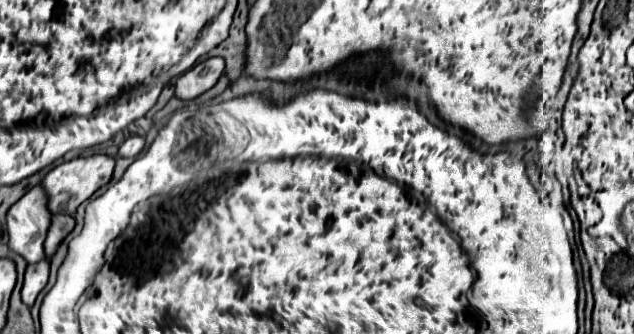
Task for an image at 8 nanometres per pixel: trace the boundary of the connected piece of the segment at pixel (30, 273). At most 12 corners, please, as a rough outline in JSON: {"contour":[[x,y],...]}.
{"contour":[[49,260],[29,264],[23,302],[33,306],[49,280]]}

